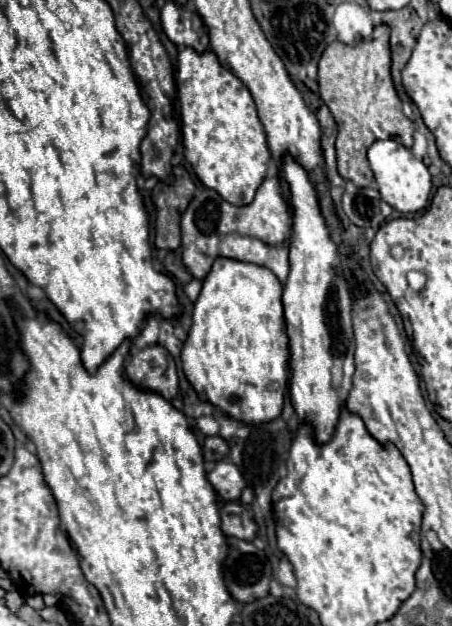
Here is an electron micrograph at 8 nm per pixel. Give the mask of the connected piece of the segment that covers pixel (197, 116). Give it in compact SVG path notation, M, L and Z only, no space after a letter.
M181 49L176 62L176 89L182 115L182 143L184 143L184 157L190 163L196 177L202 181L204 187L214 189L222 199L230 201L232 205L244 207L254 201L254 195L262 181L266 179L268 165L270 165L270 151L266 145L264 127L258 119L256 105L252 101L250 91L244 83L224 69L214 53L196 53L194 49Z

